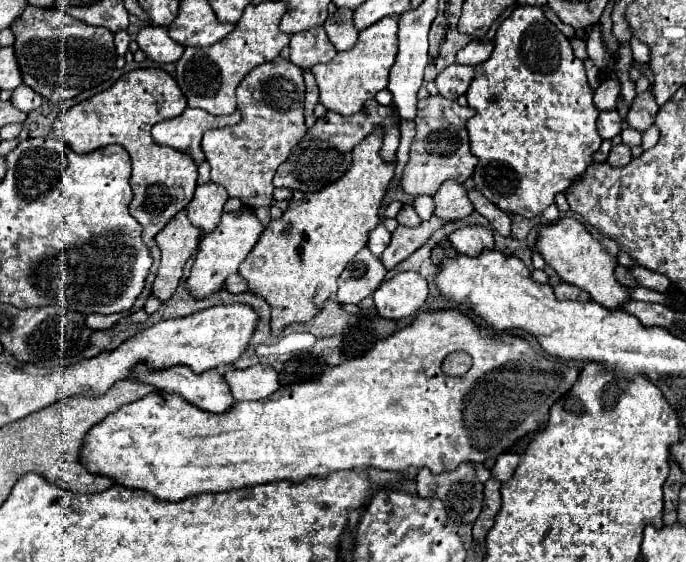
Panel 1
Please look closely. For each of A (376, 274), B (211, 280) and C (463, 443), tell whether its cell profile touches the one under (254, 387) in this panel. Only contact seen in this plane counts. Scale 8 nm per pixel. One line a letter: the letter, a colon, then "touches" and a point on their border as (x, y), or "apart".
A: apart
B: apart
C: touches (259, 399)

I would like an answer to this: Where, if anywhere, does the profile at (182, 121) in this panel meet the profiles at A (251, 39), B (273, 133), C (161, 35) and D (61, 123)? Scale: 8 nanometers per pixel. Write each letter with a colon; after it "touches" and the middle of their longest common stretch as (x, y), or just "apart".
A: touches (212, 113)
B: touches (218, 128)
C: apart
D: touches (169, 145)

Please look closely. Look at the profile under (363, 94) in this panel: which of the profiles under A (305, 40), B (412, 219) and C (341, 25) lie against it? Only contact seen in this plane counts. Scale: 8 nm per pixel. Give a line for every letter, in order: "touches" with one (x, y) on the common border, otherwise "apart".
A: touches (324, 62)
B: apart
C: touches (352, 46)

